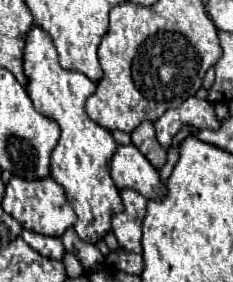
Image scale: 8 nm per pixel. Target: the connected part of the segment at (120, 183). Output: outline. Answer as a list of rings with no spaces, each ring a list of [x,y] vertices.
[[[119,145],[111,159],[111,177],[117,189],[135,189],[147,199],[163,199],[165,185],[159,181],[159,171],[141,155],[135,145]]]

